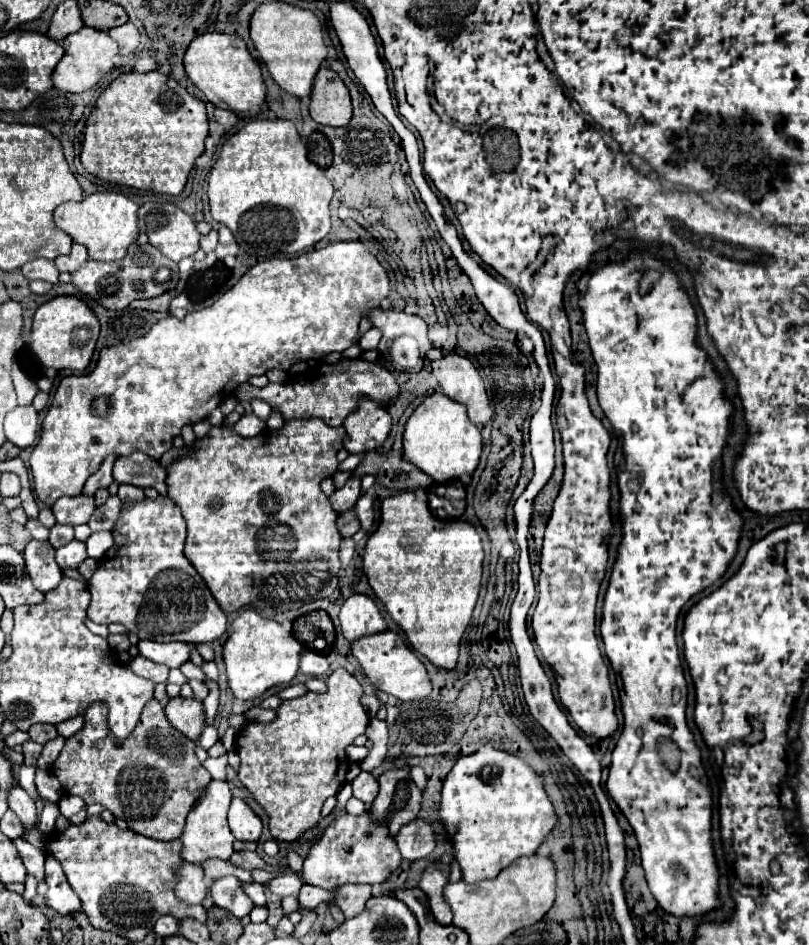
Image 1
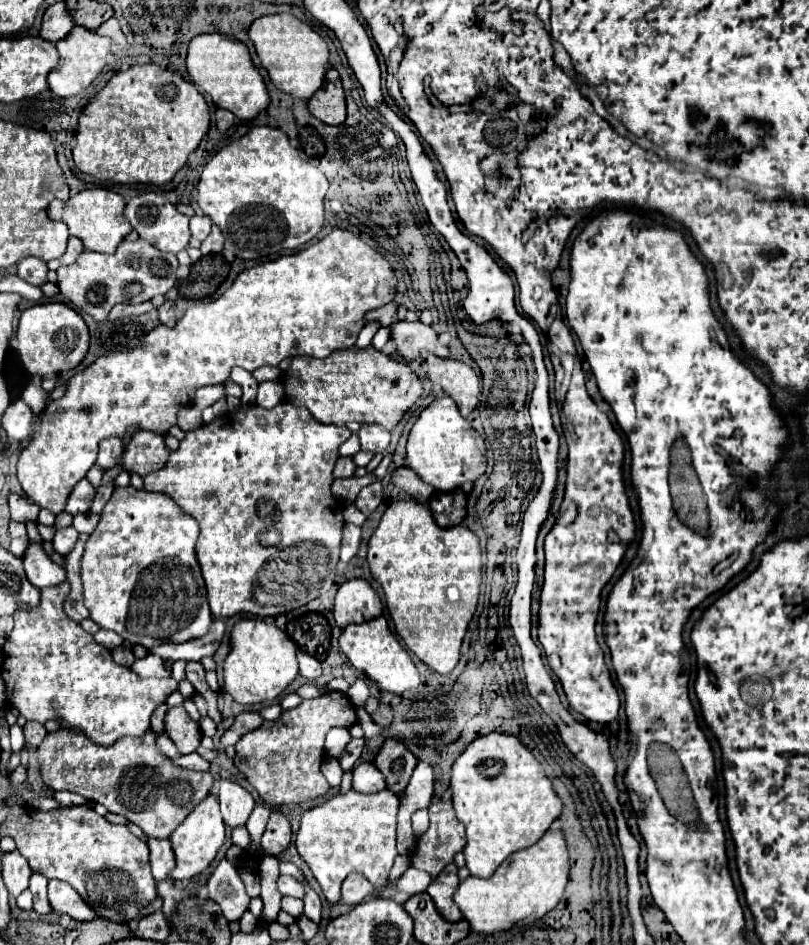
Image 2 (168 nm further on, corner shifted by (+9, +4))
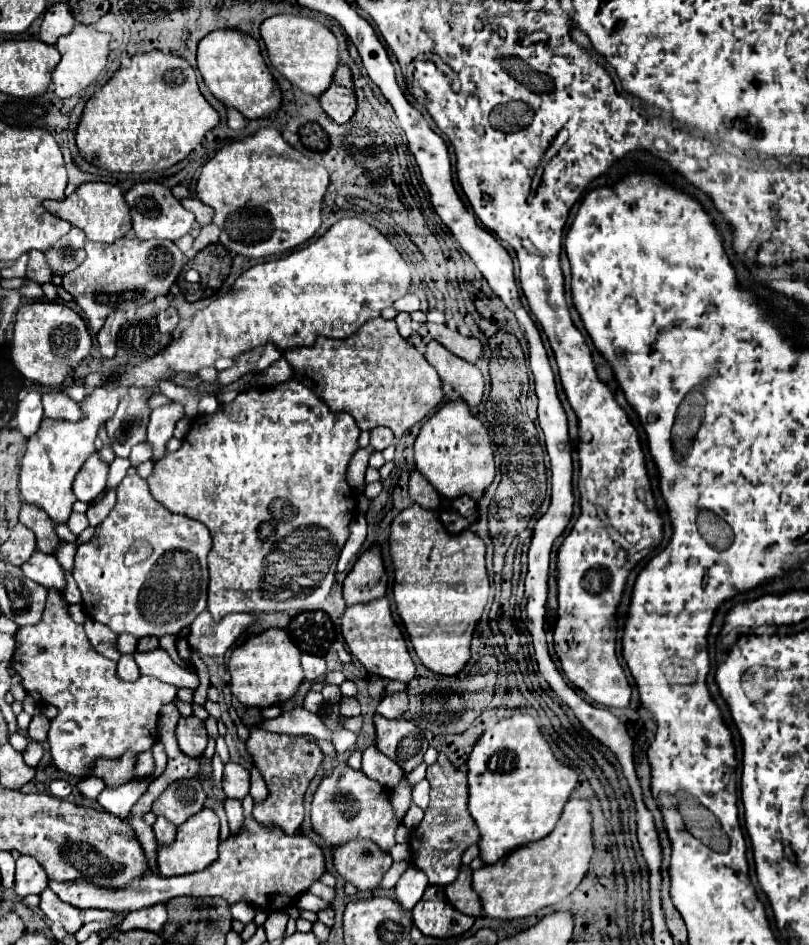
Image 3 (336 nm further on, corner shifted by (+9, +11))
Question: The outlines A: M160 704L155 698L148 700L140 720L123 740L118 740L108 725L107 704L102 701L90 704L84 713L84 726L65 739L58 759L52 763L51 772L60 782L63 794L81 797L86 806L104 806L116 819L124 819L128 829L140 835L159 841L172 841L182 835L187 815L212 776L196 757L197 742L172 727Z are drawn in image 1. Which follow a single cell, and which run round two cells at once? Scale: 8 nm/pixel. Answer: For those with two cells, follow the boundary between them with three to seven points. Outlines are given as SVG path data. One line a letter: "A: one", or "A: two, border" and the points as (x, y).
A: one

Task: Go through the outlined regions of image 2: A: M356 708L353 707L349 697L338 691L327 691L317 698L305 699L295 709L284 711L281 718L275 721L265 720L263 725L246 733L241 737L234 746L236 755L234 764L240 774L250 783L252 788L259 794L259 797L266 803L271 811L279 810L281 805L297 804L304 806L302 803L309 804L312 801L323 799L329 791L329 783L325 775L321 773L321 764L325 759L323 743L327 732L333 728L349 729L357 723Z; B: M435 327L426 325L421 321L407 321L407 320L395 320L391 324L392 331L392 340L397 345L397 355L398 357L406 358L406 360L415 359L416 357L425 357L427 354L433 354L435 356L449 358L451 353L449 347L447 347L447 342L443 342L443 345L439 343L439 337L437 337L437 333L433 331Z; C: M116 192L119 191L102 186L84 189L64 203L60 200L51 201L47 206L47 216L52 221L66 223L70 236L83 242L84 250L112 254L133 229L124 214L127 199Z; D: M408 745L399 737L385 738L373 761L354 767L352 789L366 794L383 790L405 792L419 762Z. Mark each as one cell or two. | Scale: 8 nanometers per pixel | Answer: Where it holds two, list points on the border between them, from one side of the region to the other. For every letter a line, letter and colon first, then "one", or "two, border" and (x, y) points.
A: one
B: one
C: one
D: two, border (373, 760), (382, 773), (388, 789)

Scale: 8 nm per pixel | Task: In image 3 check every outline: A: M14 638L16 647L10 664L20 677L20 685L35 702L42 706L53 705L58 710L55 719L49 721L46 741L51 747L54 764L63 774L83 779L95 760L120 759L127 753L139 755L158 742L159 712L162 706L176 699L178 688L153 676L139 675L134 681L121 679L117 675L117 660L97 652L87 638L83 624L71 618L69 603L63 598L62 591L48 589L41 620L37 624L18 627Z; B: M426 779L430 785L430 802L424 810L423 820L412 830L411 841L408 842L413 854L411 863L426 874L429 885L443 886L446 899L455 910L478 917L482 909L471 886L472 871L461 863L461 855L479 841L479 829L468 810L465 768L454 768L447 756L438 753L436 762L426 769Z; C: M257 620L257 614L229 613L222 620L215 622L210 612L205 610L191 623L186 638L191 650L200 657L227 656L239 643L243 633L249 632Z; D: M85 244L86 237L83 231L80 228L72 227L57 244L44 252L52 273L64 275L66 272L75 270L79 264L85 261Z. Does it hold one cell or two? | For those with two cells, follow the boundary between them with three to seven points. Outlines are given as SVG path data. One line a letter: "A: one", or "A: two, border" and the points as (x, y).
A: one
B: two, border (462, 865), (457, 871), (457, 876), (450, 883), (443, 886)
C: one
D: one

